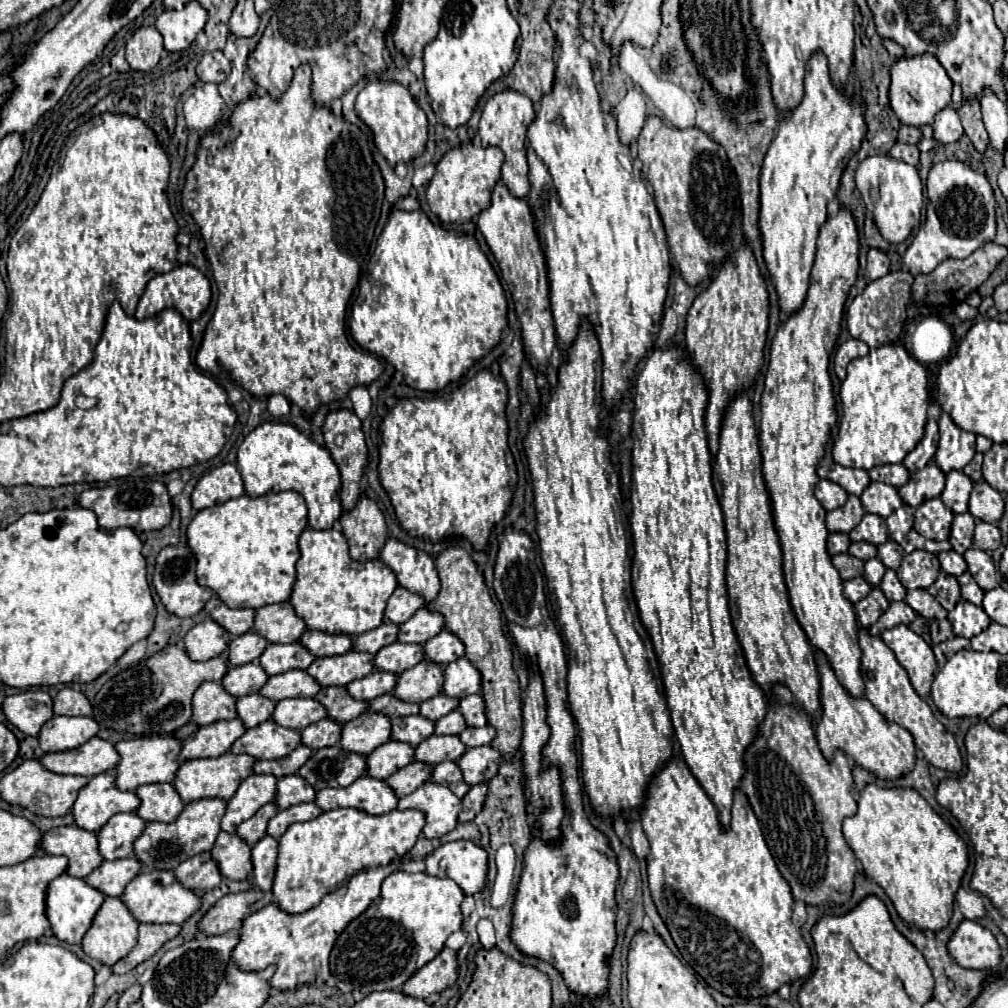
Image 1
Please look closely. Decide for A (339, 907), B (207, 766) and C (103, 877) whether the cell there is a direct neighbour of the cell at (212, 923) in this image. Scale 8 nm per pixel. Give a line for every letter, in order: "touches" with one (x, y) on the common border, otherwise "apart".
A: touches (252, 912)
B: apart
C: apart

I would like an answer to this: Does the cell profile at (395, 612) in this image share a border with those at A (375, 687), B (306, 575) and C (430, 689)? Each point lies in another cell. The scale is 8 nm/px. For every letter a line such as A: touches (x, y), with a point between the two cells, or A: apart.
A: apart
B: touches (387, 601)
C: apart

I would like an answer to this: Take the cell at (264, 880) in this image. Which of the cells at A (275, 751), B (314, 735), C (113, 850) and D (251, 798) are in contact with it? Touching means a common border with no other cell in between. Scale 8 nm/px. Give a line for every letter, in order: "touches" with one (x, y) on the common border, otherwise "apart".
A: apart
B: apart
C: apart
D: apart

